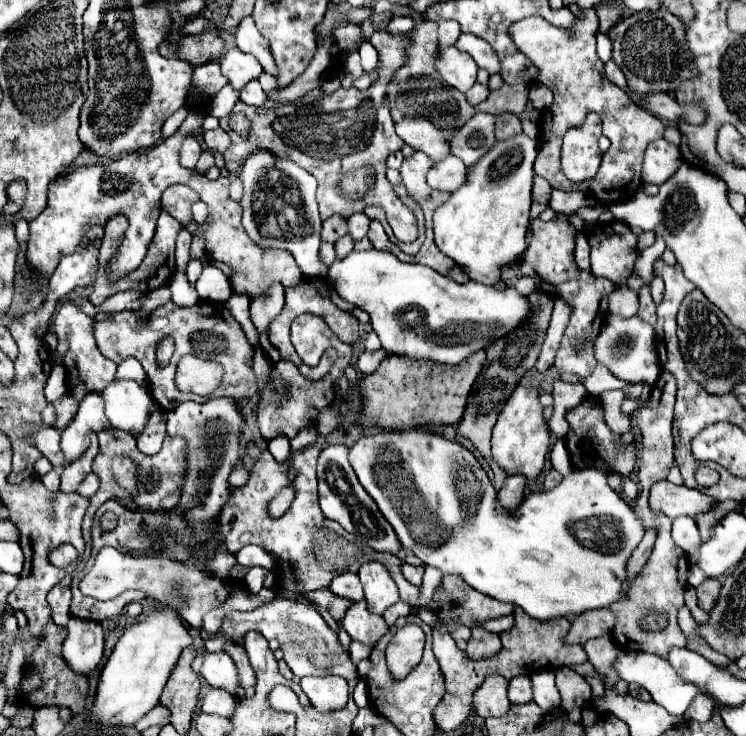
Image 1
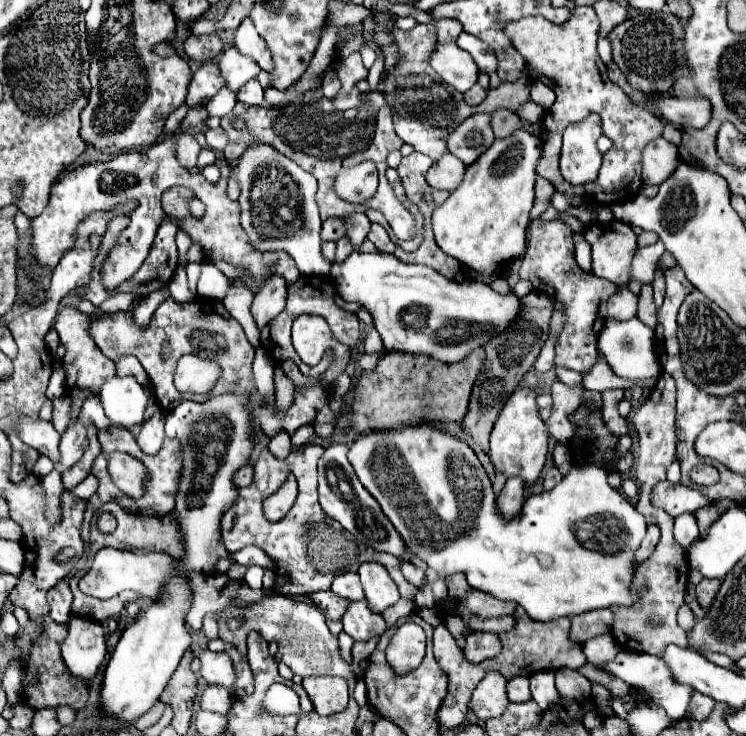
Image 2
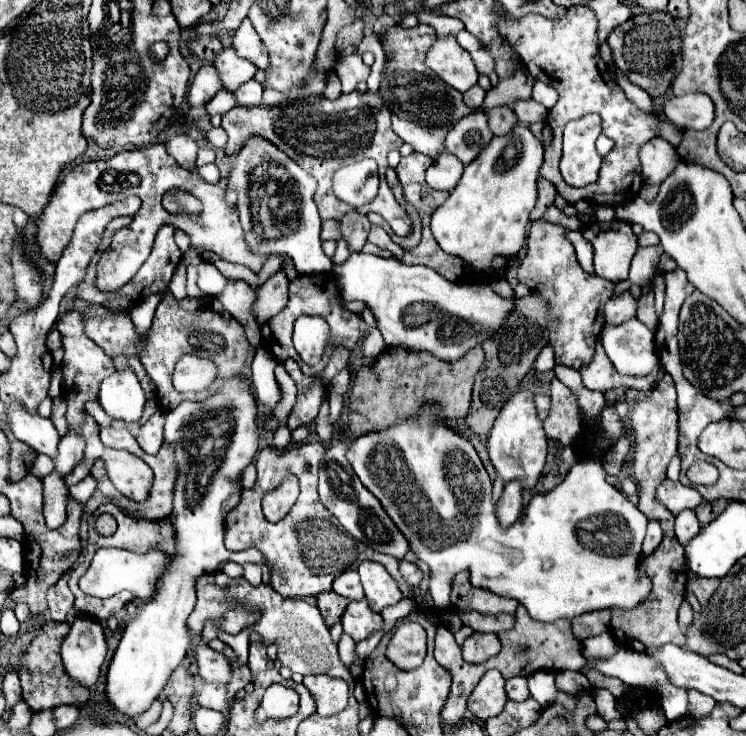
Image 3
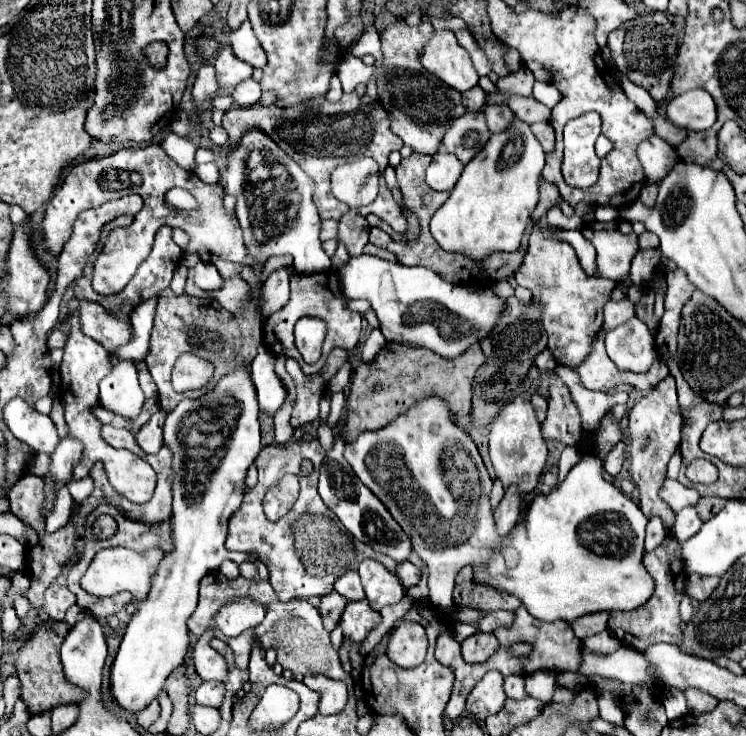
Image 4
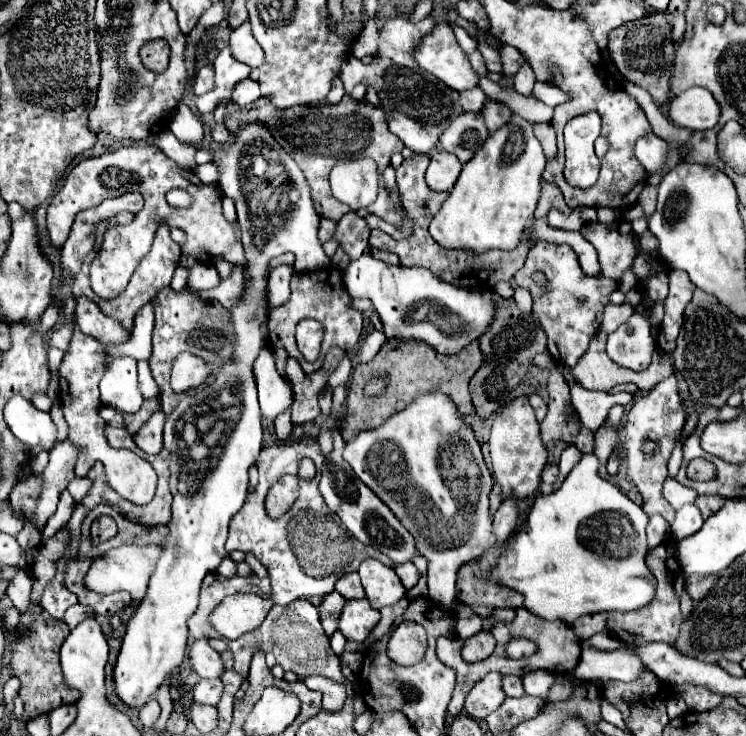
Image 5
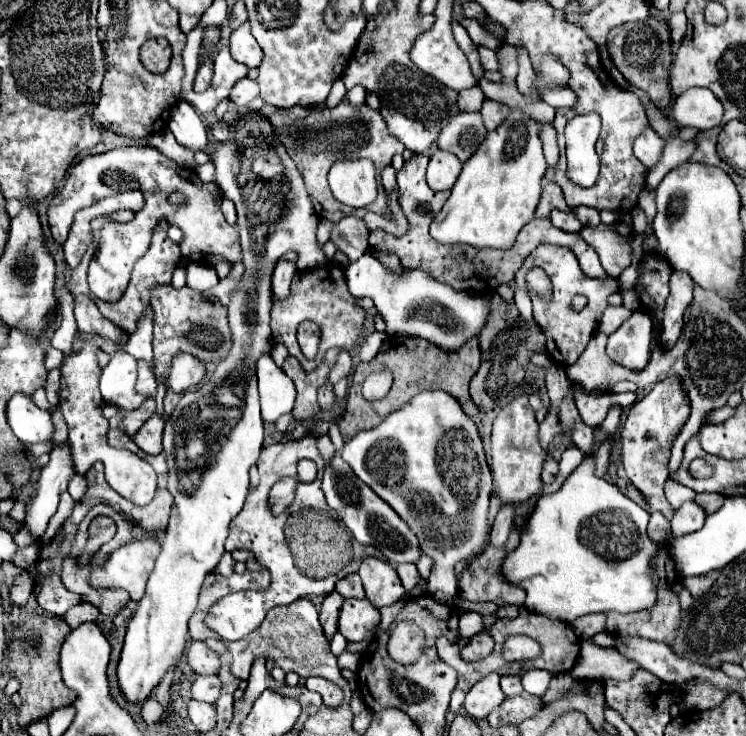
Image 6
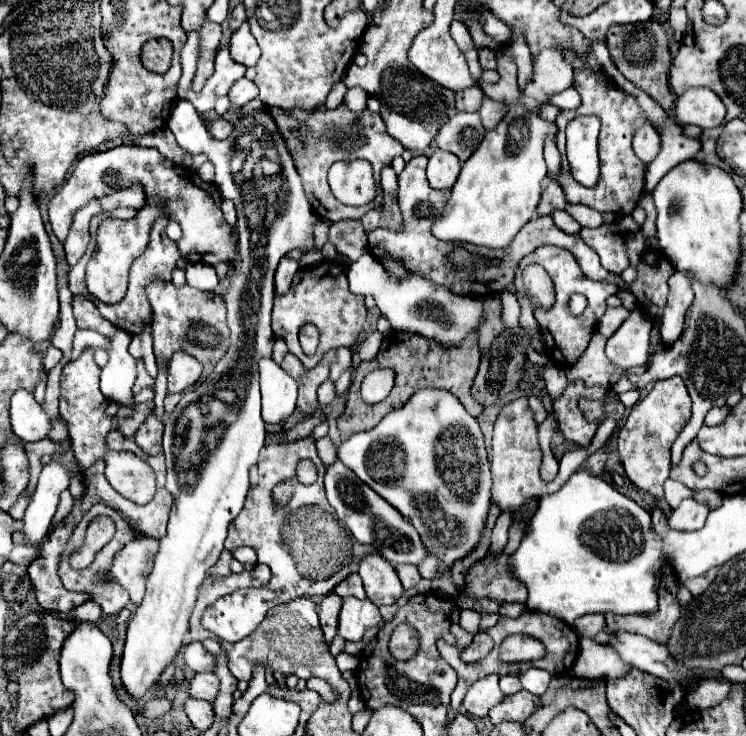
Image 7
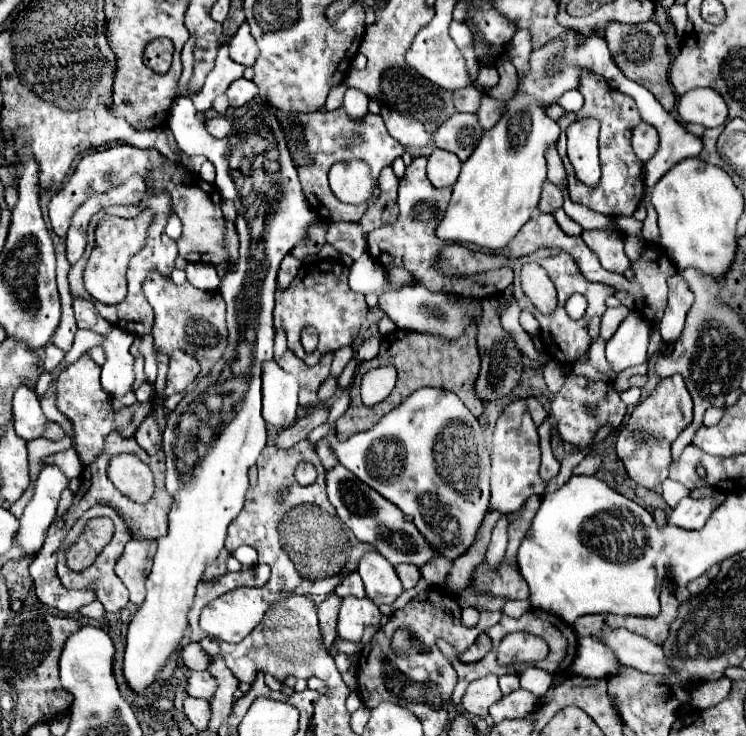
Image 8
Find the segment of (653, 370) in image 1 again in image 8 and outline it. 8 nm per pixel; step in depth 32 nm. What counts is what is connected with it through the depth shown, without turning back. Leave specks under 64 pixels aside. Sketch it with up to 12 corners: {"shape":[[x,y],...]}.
{"shape":[[638,312],[606,342],[614,372],[646,362],[648,320]]}

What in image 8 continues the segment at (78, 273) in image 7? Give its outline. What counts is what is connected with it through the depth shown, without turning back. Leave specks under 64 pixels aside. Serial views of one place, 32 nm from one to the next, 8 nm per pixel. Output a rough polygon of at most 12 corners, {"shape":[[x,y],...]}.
{"shape":[[70,268],[70,292],[88,300],[82,282],[84,268]]}

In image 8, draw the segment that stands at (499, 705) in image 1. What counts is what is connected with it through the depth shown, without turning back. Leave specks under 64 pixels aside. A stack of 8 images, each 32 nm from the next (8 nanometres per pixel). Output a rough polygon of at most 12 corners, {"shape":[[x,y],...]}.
{"shape":[[494,674],[474,680],[462,708],[488,716],[488,708],[502,698]]}

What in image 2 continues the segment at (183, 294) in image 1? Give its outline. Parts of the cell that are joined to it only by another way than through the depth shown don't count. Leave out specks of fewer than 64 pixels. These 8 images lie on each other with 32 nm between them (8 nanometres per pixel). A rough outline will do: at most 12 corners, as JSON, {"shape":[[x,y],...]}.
{"shape":[[178,266],[168,288],[172,300],[192,302],[185,268]]}

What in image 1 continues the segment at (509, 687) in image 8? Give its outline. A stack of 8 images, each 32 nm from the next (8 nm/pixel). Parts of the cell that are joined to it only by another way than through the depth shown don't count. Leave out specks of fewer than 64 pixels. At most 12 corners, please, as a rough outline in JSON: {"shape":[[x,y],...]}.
{"shape":[[528,676],[510,680],[512,704],[532,702],[532,682]]}

